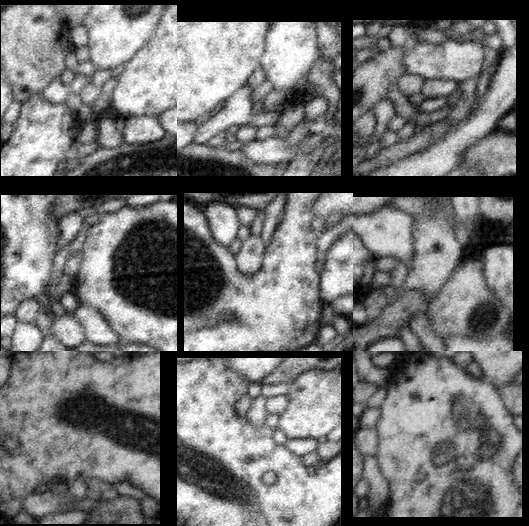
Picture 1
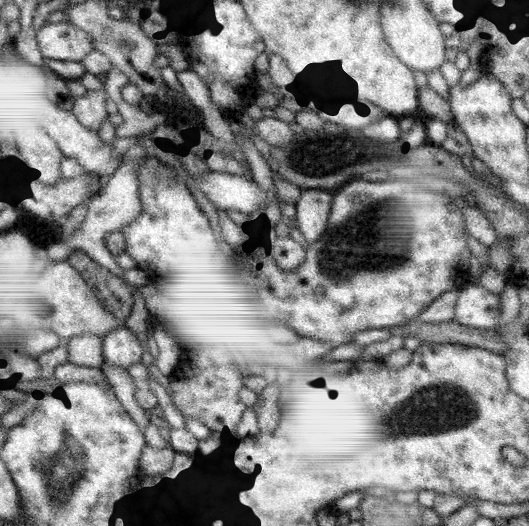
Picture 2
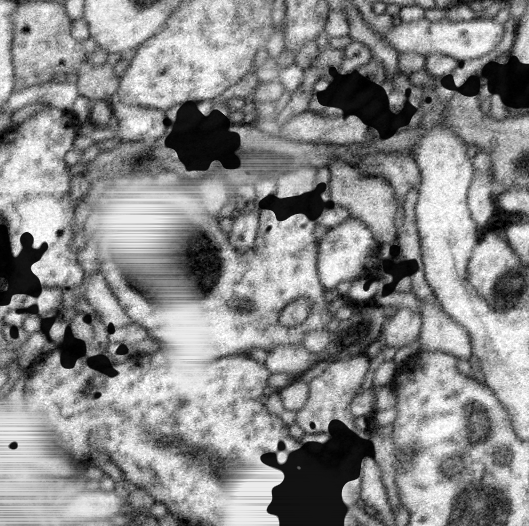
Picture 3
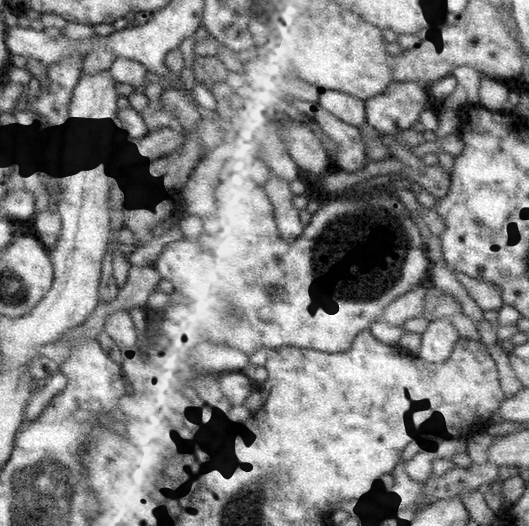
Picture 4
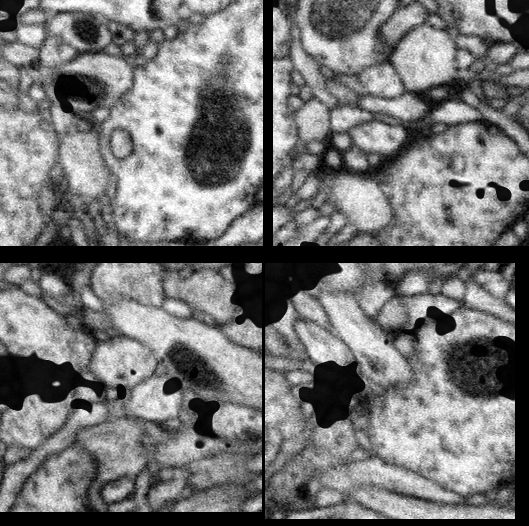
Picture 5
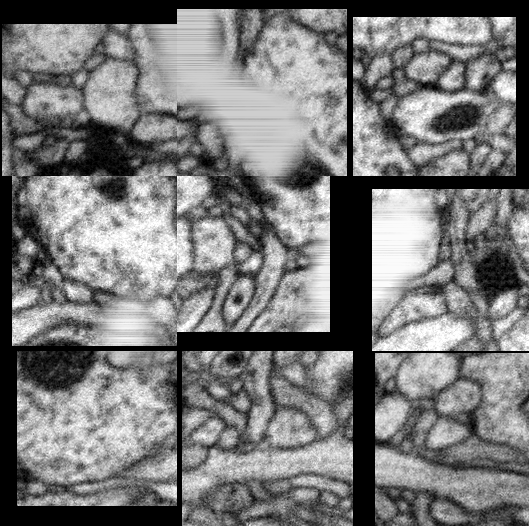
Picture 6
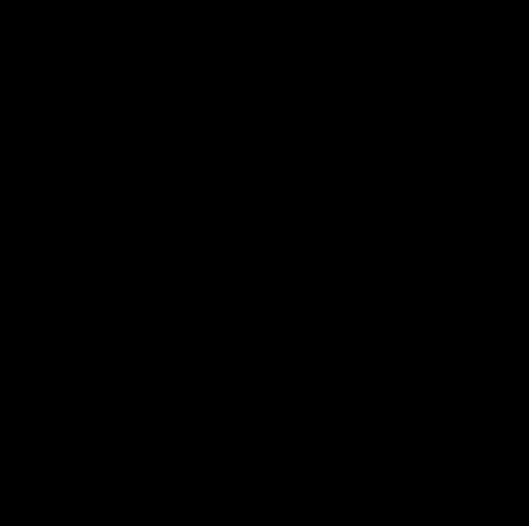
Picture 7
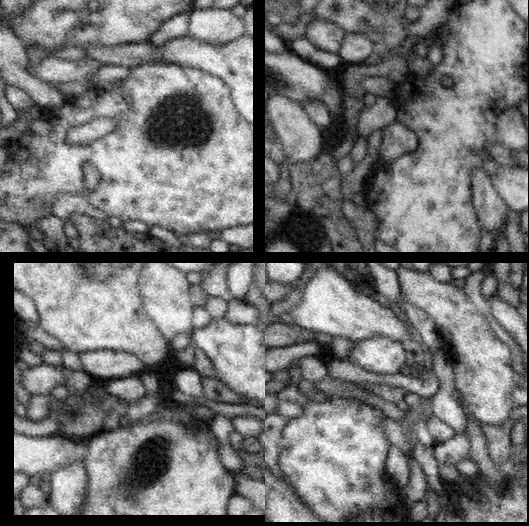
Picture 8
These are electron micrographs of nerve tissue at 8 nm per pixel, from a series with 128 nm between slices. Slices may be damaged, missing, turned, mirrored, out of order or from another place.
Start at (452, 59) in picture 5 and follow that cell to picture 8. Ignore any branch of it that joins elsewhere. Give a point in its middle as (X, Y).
(165, 292)

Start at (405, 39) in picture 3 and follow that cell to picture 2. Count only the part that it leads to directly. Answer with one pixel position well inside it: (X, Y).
(63, 41)

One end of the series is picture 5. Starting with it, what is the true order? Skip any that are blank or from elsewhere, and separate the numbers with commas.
5, 6, 8, 2, 1, 3, 4

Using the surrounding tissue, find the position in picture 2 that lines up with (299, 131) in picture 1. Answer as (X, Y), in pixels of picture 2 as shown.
(217, 110)

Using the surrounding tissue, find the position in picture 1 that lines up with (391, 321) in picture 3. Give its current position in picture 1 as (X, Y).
(374, 342)

